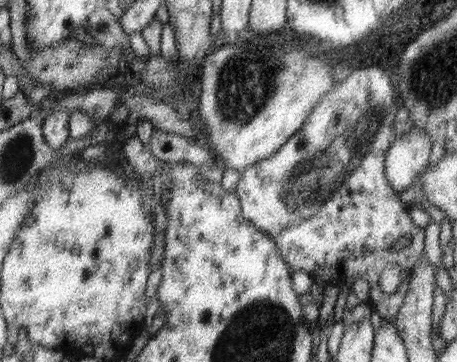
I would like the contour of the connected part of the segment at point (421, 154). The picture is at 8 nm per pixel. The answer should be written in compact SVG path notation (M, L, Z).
M414 129L396 139L386 156L388 179L397 195L407 191L432 159L432 138L426 129Z

